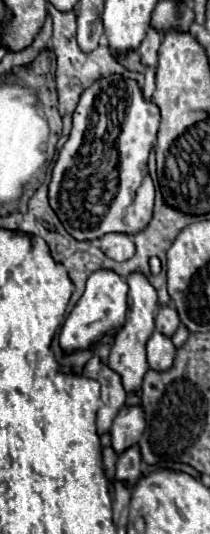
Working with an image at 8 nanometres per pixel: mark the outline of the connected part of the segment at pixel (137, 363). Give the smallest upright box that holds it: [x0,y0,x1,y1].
[108,272,158,394]

